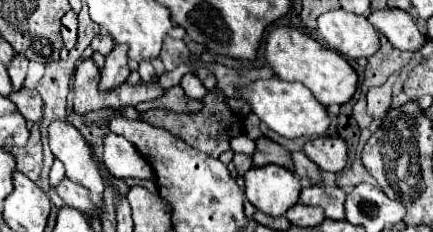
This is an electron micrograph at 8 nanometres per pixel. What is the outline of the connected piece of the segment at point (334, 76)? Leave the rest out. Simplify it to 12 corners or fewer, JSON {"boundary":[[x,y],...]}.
{"boundary":[[285,25],[265,61],[329,107],[347,103],[355,71],[339,53]]}

